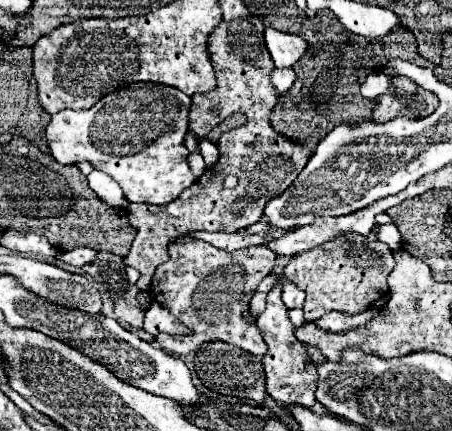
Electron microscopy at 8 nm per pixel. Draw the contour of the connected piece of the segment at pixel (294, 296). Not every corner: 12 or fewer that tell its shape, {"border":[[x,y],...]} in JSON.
{"border":[[284,278],[282,302],[286,308],[304,306],[304,290]]}

